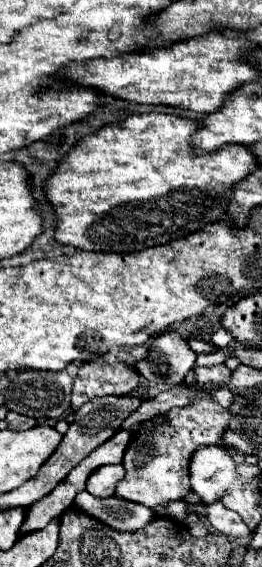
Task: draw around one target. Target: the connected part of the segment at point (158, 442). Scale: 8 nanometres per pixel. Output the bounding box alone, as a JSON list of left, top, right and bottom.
[113,397,231,507]

